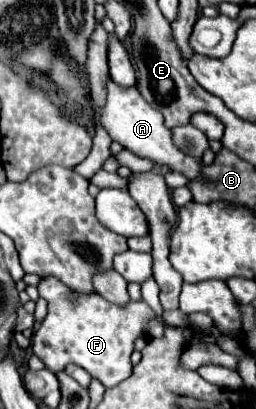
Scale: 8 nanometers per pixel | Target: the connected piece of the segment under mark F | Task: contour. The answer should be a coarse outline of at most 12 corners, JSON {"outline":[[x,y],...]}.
{"outline":[[53,276],[31,338],[47,370],[73,362],[105,388],[131,374],[133,342],[155,316]]}

